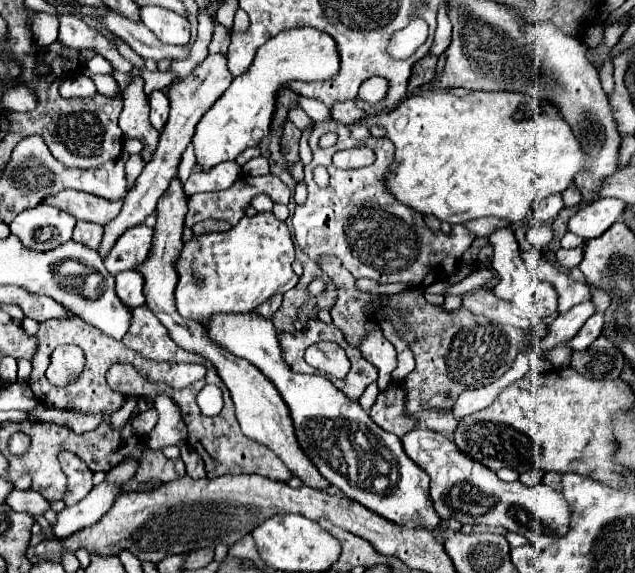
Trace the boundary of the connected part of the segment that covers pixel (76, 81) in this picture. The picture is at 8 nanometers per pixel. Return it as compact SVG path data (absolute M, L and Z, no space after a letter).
M78 74L78 76L72 76L72 78L64 80L60 84L58 92L60 92L62 98L86 98L86 96L96 94L96 86L88 76Z

